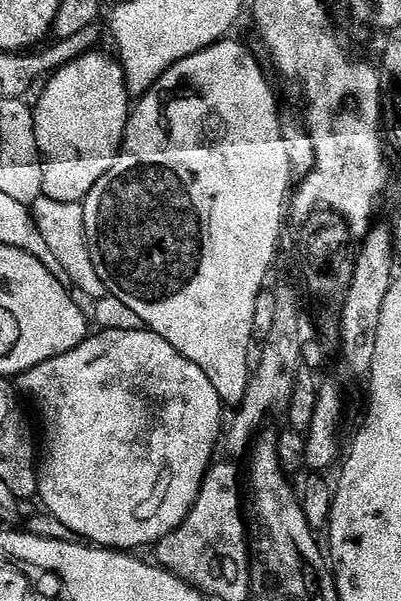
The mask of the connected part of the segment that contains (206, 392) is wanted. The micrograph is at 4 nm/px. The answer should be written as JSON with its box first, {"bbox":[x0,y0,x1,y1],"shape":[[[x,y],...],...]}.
{"bbox":[16,328,224,552],"shape":[[[145,328],[138,331],[112,331],[103,330],[101,332],[94,332],[87,336],[80,345],[72,348],[68,353],[61,354],[59,358],[49,358],[40,364],[36,364],[24,374],[17,375],[16,382],[18,382],[18,390],[24,397],[30,398],[30,402],[34,405],[34,410],[38,413],[38,422],[42,425],[42,446],[40,442],[40,453],[36,458],[36,477],[38,480],[38,492],[36,495],[37,501],[42,501],[42,506],[47,515],[58,522],[59,527],[63,531],[71,530],[75,534],[73,537],[78,540],[85,540],[87,543],[93,544],[98,548],[105,548],[107,550],[117,550],[119,552],[138,552],[141,546],[147,548],[153,547],[164,536],[171,534],[179,524],[186,519],[188,512],[192,508],[192,504],[196,500],[196,496],[202,487],[202,481],[206,478],[206,472],[210,468],[212,461],[215,459],[214,445],[219,445],[220,439],[224,434],[224,421],[222,422],[222,410],[224,411],[224,403],[222,397],[216,392],[216,388],[212,388],[212,384],[208,380],[208,376],[204,376],[204,372],[196,364],[192,364],[180,352],[176,352],[176,348],[172,348],[172,344],[168,344],[168,340],[164,340],[158,334],[154,334]]]}

